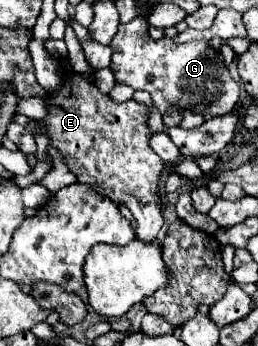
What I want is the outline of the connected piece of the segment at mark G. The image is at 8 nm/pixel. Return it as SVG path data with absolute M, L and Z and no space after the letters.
M136 17L130 23L118 27L118 33L110 41L110 47L114 51L110 69L116 83L148 91L152 95L154 107L162 113L162 117L170 109L176 109L180 115L188 109L202 117L218 117L236 109L240 85L230 77L220 51L212 49L208 41L156 41L148 35L148 21Z

